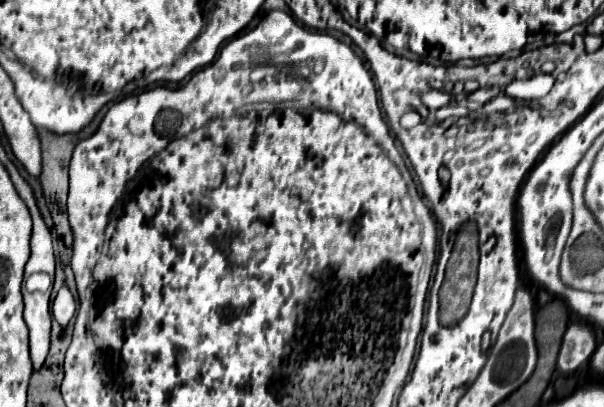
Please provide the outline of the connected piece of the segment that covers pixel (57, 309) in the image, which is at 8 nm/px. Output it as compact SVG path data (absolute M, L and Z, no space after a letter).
M62 286L54 304L52 304L52 314L54 314L54 318L58 320L60 326L66 326L70 322L70 318L75 316L76 306L77 301L70 294L70 290L66 286Z

